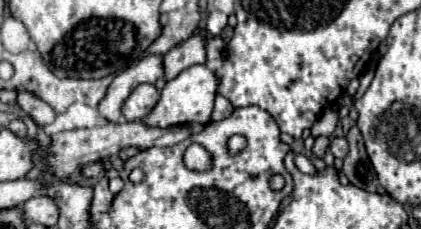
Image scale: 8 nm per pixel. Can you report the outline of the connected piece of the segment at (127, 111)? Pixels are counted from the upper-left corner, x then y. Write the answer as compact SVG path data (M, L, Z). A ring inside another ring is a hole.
M140 84L132 90L128 100L122 106L122 114L126 120L142 120L158 102L160 92L154 84Z

